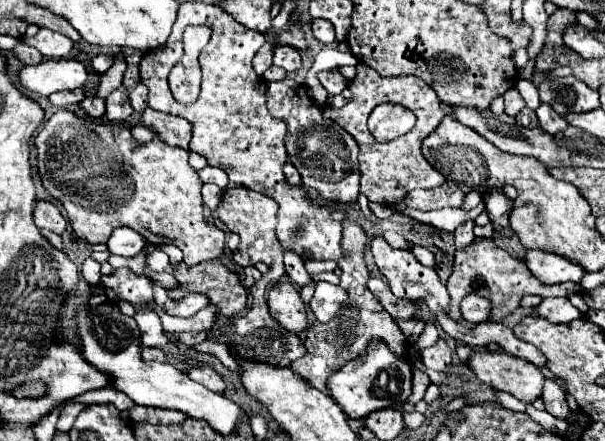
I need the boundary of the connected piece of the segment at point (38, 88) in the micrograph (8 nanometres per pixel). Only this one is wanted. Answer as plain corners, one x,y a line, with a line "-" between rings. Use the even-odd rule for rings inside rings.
50,59
24,67
18,79
26,91
50,95
54,91
84,87
88,81
88,67
76,59

